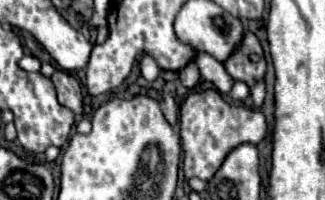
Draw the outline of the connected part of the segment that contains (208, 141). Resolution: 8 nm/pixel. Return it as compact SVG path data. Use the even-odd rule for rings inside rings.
M216 90L192 92L180 104L180 138L184 148L182 170L186 178L198 176L210 180L224 162L226 154L238 144L258 144L266 134L266 120L260 110L232 106L222 100Z

